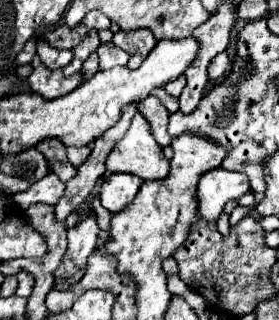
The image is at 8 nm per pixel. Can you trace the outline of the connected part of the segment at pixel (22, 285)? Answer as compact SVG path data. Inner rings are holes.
M18 272L16 278L18 278L18 290L16 290L16 294L28 298L32 294L32 288L34 288L34 278L26 276L26 272Z

